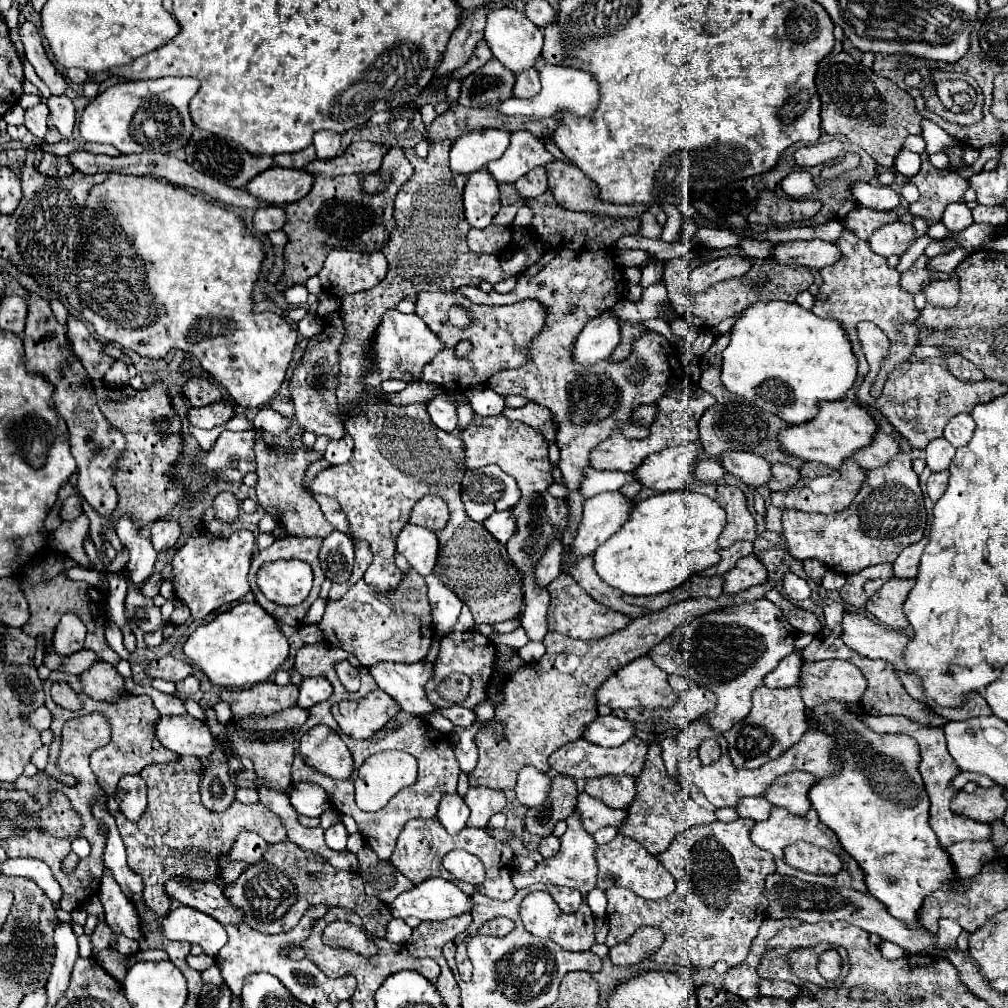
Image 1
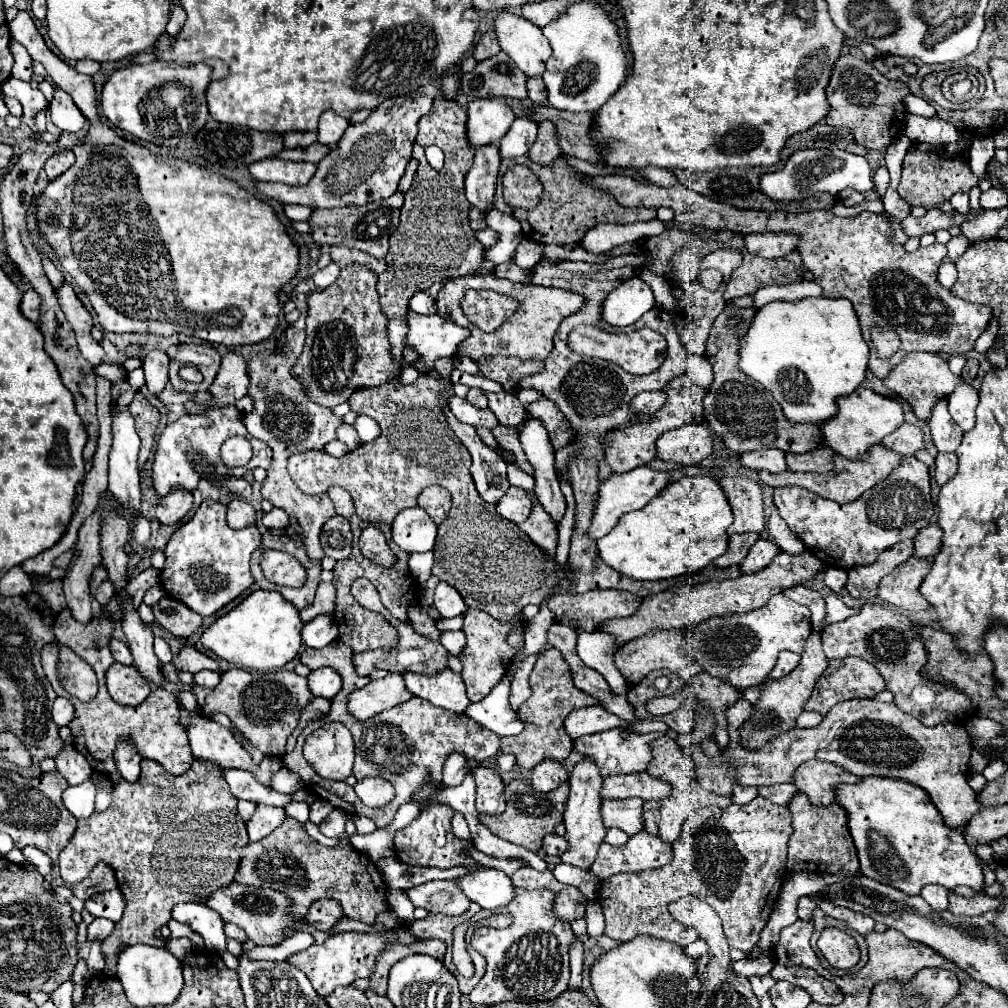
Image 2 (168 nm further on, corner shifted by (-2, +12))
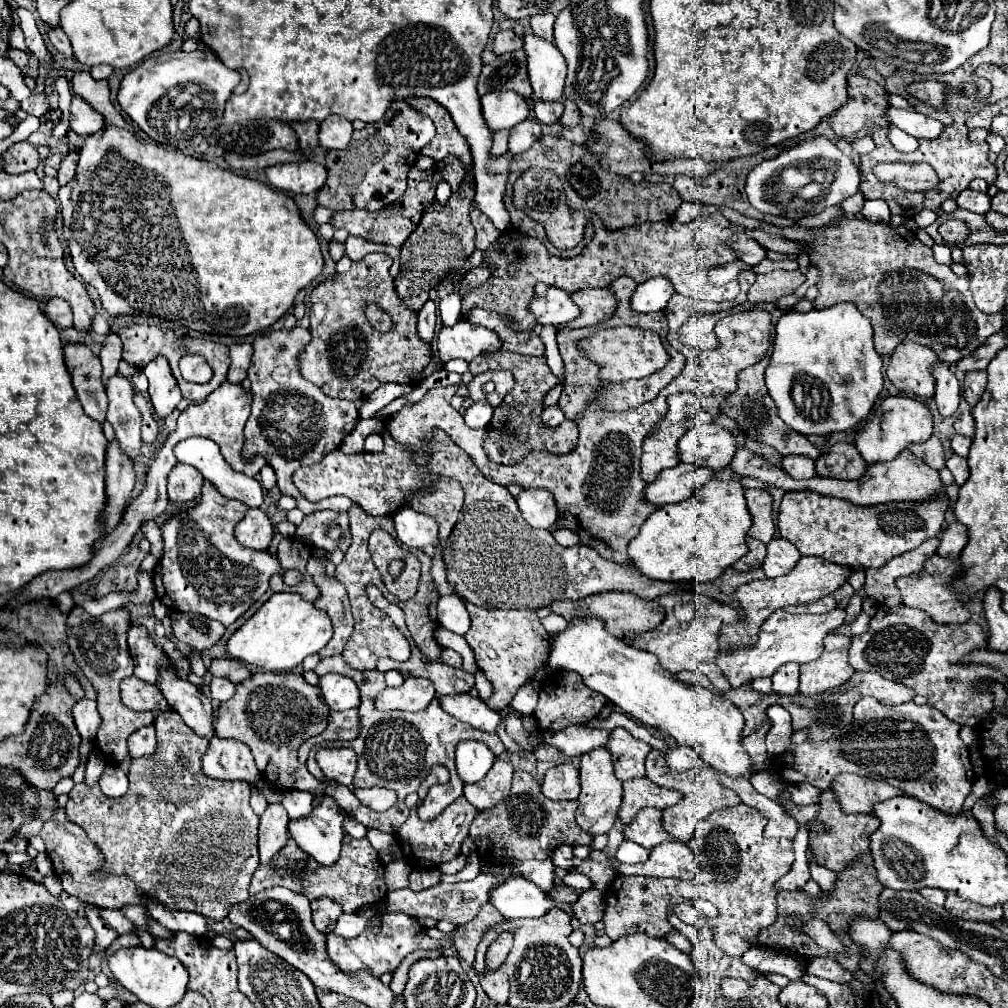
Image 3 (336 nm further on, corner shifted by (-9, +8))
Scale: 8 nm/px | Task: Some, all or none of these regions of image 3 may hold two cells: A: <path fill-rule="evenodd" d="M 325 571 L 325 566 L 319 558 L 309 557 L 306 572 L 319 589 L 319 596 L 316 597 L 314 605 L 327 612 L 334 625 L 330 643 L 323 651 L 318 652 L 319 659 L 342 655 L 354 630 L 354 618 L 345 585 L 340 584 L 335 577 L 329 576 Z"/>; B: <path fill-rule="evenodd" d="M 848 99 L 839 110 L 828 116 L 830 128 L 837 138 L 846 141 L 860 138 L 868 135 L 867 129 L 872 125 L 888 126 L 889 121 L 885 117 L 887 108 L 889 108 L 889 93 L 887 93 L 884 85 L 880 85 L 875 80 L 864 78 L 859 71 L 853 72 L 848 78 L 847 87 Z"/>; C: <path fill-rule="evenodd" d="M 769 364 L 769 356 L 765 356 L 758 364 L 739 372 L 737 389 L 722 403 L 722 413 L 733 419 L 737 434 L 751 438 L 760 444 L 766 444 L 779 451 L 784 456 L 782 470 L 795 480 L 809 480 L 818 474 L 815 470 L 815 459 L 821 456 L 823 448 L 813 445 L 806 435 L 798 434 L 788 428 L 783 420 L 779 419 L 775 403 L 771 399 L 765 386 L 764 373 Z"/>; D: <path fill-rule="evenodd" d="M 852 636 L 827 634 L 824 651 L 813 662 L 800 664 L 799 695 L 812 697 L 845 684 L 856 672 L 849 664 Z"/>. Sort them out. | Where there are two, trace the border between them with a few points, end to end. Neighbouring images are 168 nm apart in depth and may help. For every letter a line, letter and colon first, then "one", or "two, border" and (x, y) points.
A: one
B: one
C: two, border (784, 457), (787, 454), (800, 454), (811, 457), (814, 460)
D: one

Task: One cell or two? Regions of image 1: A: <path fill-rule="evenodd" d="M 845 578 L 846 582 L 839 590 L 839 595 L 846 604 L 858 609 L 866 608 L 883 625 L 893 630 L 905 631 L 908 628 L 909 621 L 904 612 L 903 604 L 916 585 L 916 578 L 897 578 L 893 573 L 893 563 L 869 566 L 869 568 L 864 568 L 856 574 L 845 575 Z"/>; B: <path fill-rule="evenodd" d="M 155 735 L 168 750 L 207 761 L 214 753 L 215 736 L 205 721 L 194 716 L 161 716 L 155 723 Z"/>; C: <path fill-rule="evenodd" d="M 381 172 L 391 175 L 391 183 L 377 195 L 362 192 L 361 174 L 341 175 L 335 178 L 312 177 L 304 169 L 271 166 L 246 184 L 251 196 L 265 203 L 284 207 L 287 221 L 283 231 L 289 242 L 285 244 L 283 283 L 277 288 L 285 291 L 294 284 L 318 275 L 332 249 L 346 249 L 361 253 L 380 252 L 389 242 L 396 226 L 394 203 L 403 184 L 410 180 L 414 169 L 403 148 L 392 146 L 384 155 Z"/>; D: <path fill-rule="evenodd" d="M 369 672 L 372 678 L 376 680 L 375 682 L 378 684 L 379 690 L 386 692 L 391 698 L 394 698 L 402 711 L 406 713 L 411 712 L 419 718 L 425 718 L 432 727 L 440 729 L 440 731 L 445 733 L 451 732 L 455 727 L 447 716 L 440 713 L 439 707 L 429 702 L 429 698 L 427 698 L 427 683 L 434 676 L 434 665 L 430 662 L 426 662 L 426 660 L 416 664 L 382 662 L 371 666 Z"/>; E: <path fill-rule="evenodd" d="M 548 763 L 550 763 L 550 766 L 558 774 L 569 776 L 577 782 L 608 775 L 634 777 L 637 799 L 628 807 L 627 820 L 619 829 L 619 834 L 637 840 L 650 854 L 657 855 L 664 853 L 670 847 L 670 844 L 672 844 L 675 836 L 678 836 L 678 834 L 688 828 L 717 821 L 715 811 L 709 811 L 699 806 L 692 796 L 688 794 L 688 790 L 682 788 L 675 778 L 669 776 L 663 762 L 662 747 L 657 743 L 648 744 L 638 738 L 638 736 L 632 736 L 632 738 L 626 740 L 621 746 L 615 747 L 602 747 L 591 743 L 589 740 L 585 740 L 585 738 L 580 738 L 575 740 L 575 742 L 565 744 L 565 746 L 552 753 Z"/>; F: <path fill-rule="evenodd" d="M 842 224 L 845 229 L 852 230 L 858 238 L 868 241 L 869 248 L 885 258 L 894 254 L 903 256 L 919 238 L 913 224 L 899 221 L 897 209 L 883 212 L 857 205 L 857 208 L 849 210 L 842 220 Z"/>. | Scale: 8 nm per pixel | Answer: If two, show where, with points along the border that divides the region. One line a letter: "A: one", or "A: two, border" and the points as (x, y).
A: two, border (893, 577), (890, 577), (867, 600), (865, 607)
B: one
C: two, border (315, 177), (311, 188), (302, 199), (288, 203), (284, 207)
D: one
E: two, border (649, 744), (642, 771), (635, 778)
F: two, border (898, 221), (896, 220), (878, 227), (871, 234), (868, 241)

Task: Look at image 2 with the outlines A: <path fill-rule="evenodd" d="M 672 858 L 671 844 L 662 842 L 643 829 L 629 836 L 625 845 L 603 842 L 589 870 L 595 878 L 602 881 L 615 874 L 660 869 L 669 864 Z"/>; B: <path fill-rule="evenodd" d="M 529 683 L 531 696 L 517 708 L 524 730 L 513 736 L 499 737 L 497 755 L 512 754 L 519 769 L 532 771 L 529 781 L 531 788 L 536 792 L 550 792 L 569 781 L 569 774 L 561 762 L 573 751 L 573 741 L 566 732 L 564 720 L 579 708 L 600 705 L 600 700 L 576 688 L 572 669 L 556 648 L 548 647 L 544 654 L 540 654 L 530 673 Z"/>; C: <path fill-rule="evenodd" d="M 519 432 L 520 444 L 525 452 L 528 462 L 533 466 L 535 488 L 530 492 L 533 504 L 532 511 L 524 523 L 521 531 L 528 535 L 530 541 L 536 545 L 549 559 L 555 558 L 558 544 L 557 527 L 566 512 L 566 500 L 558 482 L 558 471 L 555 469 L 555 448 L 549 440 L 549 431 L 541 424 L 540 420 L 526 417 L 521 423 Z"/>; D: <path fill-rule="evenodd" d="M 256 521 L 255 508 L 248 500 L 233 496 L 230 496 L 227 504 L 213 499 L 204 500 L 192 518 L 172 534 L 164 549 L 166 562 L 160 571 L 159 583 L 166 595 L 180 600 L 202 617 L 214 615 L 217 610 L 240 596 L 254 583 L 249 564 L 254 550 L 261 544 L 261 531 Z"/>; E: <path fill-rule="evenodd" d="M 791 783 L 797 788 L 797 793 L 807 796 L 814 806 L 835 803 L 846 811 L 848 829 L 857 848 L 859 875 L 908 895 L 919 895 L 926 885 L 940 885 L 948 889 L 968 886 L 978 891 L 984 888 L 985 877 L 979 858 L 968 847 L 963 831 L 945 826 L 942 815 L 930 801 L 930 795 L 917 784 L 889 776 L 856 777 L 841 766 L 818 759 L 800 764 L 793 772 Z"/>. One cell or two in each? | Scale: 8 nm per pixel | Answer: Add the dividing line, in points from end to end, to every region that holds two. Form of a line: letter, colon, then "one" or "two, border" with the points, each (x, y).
A: one
B: two, border (560, 763), (551, 758), (542, 759), (532, 770)
C: two, border (533, 490), (541, 507), (556, 527)
D: two, border (227, 504), (226, 522), (230, 526), (237, 529), (249, 524), (255, 525)
E: two, border (857, 777), (854, 782), (838, 782), (832, 788), (835, 802)

